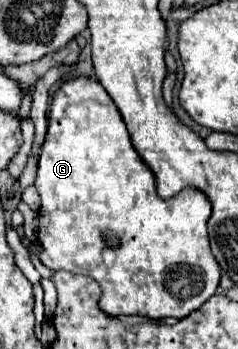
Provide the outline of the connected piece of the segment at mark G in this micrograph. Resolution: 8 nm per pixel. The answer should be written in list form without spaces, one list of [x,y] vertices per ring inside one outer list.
[[[76,77],[54,93],[48,133],[38,159],[36,189],[42,197],[36,233],[42,245],[42,265],[52,271],[64,269],[92,277],[102,289],[98,307],[106,315],[184,319],[216,293],[220,267],[210,251],[206,231],[212,213],[210,201],[196,189],[184,189],[168,201],[156,195],[152,171],[132,147],[120,111],[98,81]]]

